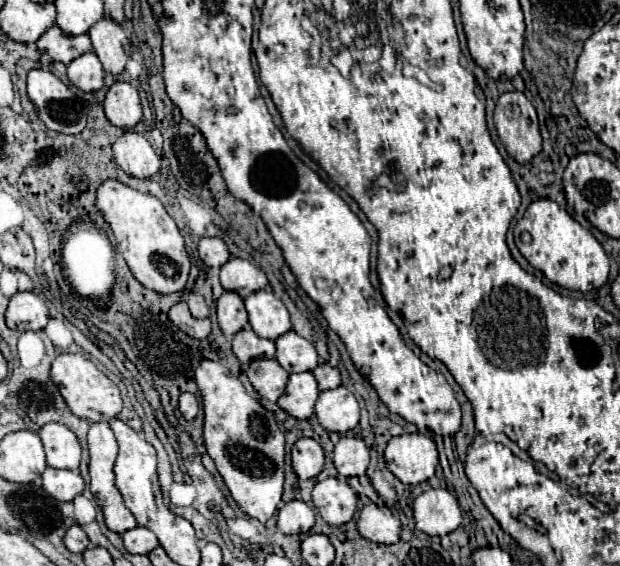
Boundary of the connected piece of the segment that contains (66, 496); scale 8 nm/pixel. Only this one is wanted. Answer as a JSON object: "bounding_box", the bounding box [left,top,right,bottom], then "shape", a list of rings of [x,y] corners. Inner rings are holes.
{"bounding_box":[42,467,84,501],"shape":[[[46,467],[46,471],[42,473],[42,487],[56,501],[72,501],[82,493],[84,481],[78,471],[60,471]]]}

